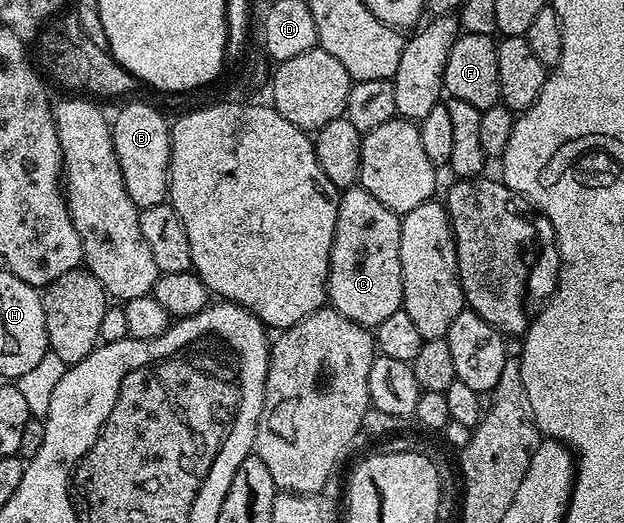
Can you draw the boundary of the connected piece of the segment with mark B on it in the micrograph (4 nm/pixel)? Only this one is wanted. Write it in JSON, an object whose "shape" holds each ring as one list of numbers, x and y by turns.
{"shape":[[130,103,112,119,114,152,124,173,128,197,138,208,167,202,170,185,170,132,171,124,150,103]]}

